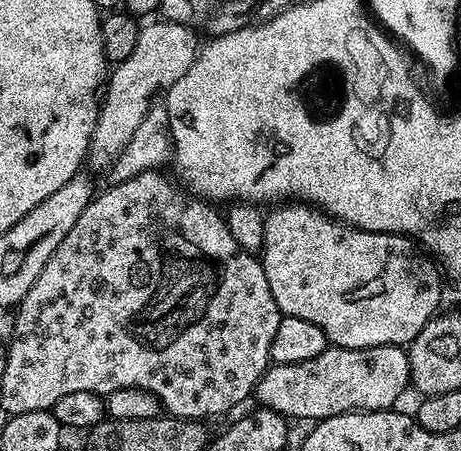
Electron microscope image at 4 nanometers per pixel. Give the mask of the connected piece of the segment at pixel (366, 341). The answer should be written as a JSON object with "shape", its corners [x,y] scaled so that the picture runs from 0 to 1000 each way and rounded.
{"shape":[[[627,446],[616,455],[594,457],[586,468],[592,470],[575,477],[570,548],[562,559],[562,572],[579,605],[579,632],[588,641],[588,659],[597,659],[597,676],[605,676],[612,698],[657,703],[657,712],[675,712],[675,721],[692,721],[692,729],[701,729],[701,738],[714,749],[720,767],[779,774],[781,769],[829,769],[831,765],[850,769],[885,765],[913,736],[918,721],[926,721],[933,707],[950,696],[954,681],[948,678],[957,672],[957,619],[961,627],[959,603],[928,563],[896,565],[894,548],[900,548],[900,539],[887,523],[850,521],[829,512],[790,512],[777,503],[759,503],[755,494],[707,477],[694,459],[677,457],[659,446]]]}

